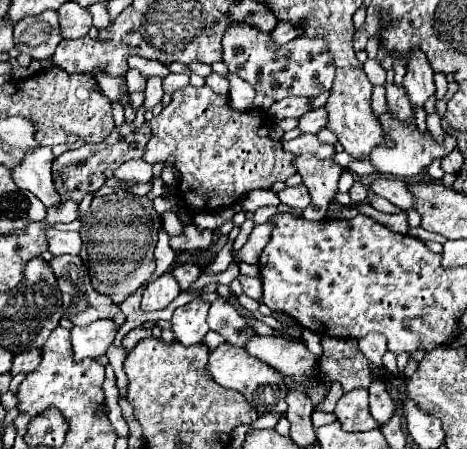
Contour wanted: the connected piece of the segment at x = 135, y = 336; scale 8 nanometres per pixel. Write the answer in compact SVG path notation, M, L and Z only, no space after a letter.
M134 328L128 336L124 336L124 346L126 346L126 350L132 350L142 338L146 338L146 336L150 336L150 330L146 330L146 328Z

